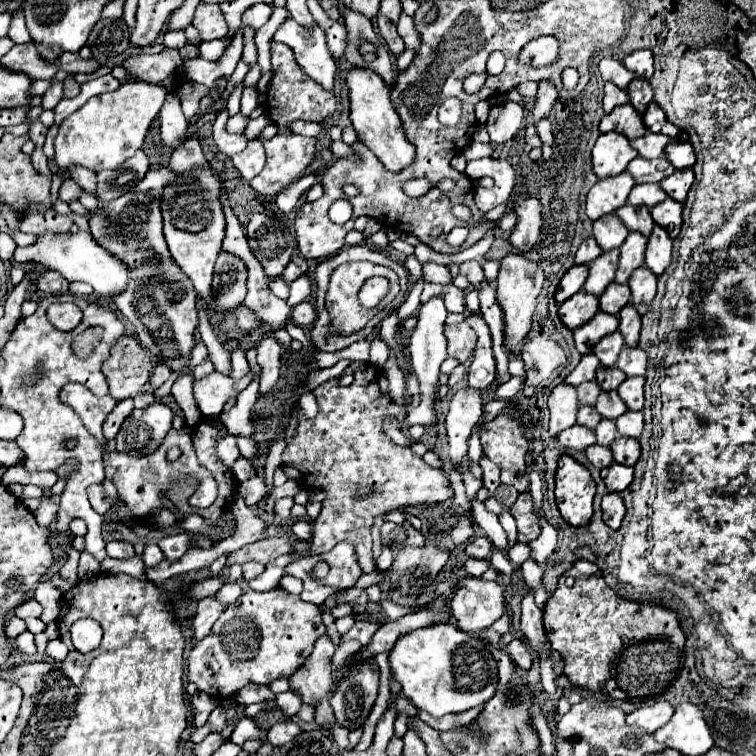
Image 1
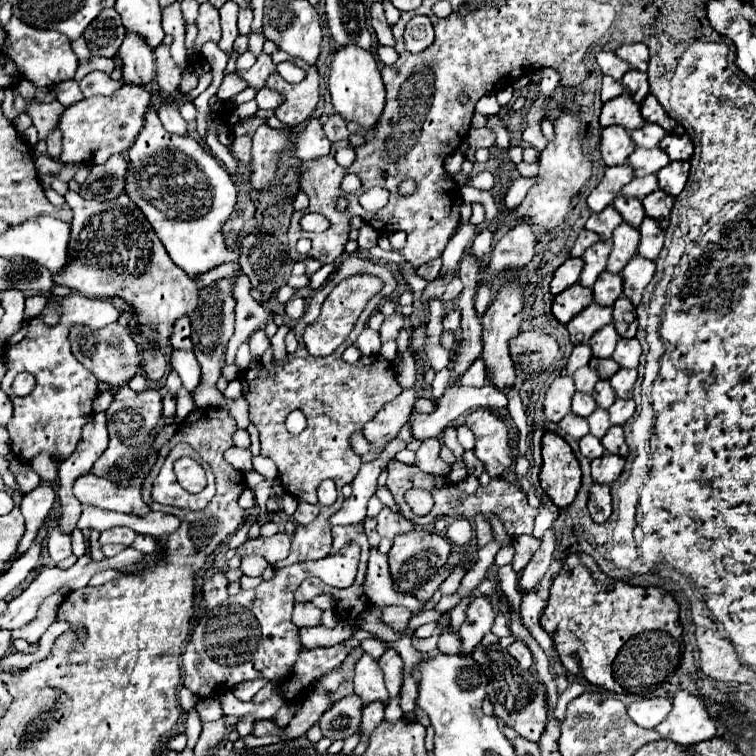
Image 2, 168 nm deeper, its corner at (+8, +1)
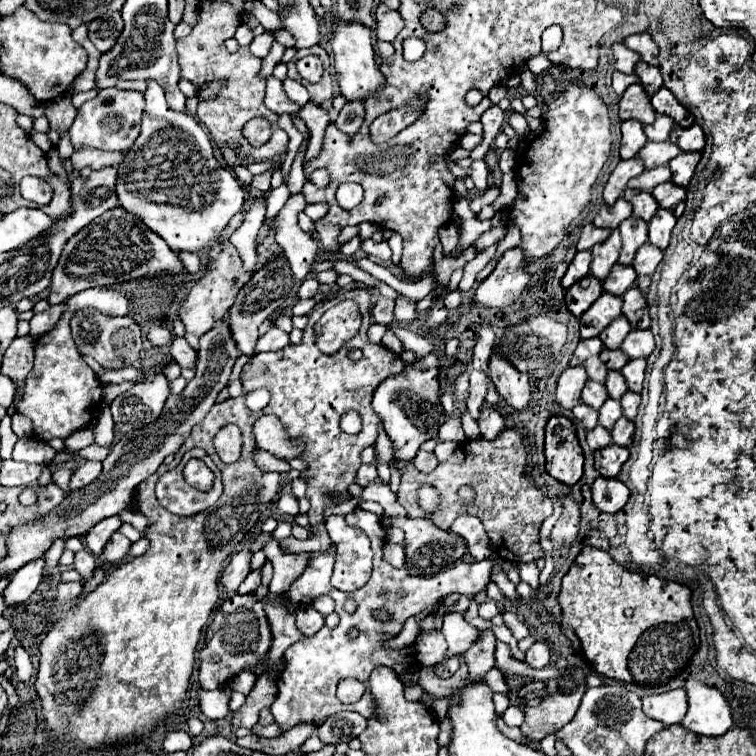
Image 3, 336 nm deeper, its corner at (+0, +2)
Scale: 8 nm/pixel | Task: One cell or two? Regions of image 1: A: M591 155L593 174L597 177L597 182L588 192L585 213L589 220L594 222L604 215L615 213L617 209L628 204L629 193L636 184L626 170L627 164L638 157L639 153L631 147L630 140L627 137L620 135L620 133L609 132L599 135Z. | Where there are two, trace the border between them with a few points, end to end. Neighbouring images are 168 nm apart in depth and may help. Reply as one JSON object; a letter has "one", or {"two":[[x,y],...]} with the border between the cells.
{"A":{"two":[[625,169],[618,174],[597,180]]}}

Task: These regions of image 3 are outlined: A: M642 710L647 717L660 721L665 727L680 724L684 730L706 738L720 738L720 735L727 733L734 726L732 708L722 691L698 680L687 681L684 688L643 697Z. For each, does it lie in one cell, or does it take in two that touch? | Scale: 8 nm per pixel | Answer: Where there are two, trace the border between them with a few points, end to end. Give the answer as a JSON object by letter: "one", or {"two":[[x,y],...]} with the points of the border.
{"A":{"two":[[684,688],[687,708],[680,724]]}}

